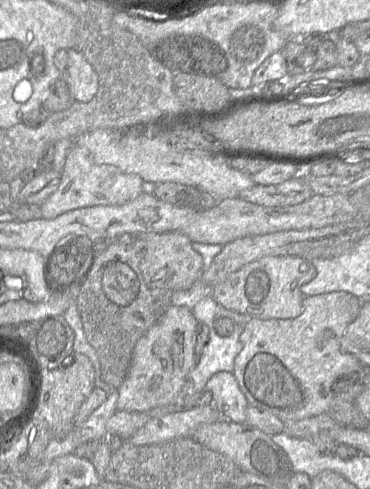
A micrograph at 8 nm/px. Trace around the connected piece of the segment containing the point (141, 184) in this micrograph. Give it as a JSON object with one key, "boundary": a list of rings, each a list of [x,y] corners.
{"boundary":[[[74,144],[67,155],[58,189],[40,205],[40,210],[42,218],[50,220],[80,208],[123,205],[145,190],[145,182],[139,175],[123,172],[113,165],[95,164]]]}

